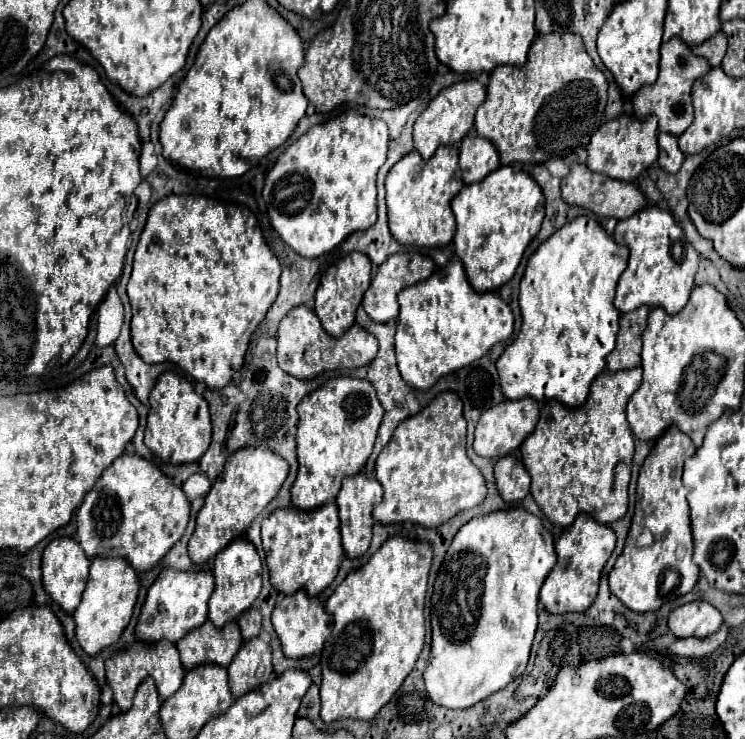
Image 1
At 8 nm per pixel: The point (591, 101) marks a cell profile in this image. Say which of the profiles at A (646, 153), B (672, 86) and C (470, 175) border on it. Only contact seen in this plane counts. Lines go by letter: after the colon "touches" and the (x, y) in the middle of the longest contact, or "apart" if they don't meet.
A: touches (595, 132)
B: apart
C: touches (493, 145)

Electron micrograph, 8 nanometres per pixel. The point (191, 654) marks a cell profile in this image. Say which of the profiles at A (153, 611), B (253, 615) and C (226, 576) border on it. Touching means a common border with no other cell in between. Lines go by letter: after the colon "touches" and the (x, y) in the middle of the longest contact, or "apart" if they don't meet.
A: touches (192, 629)
B: touches (240, 631)
C: touches (222, 625)

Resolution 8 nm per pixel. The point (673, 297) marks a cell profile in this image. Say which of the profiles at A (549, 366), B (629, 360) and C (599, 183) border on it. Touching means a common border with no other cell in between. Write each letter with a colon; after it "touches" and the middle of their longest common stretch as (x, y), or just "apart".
A: touches (621, 272)
B: touches (637, 307)
C: touches (633, 212)

